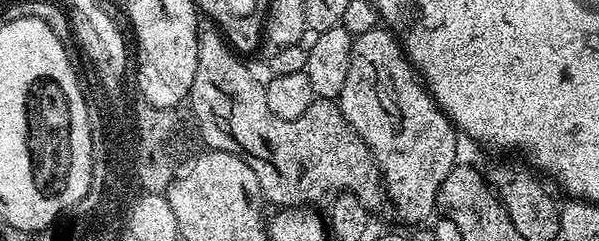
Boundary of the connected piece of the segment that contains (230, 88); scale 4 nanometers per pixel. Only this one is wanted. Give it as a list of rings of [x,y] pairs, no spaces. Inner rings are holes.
[[[210,29],[200,30],[199,33],[199,48],[197,49],[197,73],[193,77],[193,85],[191,86],[191,94],[189,99],[189,111],[192,116],[195,116],[199,122],[199,127],[202,132],[207,134],[207,138],[214,143],[218,151],[225,153],[233,153],[237,157],[241,157],[241,161],[245,161],[245,165],[249,165],[249,169],[253,169],[253,173],[259,182],[259,188],[263,190],[263,198],[268,204],[276,203],[276,208],[284,207],[309,207],[312,209],[318,208],[318,203],[323,205],[330,204],[331,200],[338,195],[352,195],[357,197],[357,201],[361,201],[361,205],[365,205],[368,211],[378,213],[382,209],[383,203],[385,207],[385,188],[383,185],[383,177],[379,174],[379,166],[375,164],[375,159],[371,155],[371,150],[365,145],[365,141],[358,133],[350,127],[345,121],[345,117],[341,113],[338,102],[329,99],[316,98],[314,103],[309,105],[309,109],[305,109],[305,113],[301,113],[301,117],[296,119],[282,119],[273,113],[269,113],[269,105],[265,101],[266,86],[242,63],[240,56],[229,46],[226,38],[218,30]]]

